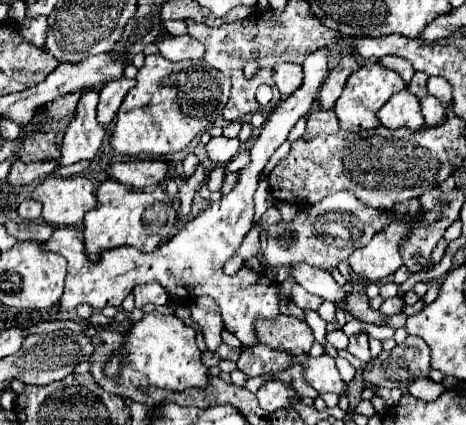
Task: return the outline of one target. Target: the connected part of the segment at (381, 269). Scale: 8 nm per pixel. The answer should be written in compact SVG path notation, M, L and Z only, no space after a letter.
M391 223L387 231L353 251L349 257L351 271L369 281L383 281L393 275L403 265L403 259L399 259L399 239L403 239L403 231L407 231L407 223Z

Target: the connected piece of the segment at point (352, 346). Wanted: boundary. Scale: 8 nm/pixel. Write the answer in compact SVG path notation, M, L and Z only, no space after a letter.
M367 333L351 335L351 339L349 339L349 353L355 355L357 359L361 359L363 365L371 361L371 355L369 355L369 337L367 337Z

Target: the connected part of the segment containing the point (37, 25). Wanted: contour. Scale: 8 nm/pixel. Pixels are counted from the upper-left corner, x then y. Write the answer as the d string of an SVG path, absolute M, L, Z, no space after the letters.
M40 15L32 19L29 25L21 28L20 33L23 40L42 47L47 36L47 29L47 17Z

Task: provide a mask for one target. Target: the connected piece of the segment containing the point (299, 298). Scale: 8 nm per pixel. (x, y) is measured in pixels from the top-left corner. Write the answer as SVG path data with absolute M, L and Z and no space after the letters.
M295 284L291 289L291 301L304 311L307 309L316 311L319 308L319 296L307 292L299 284Z

